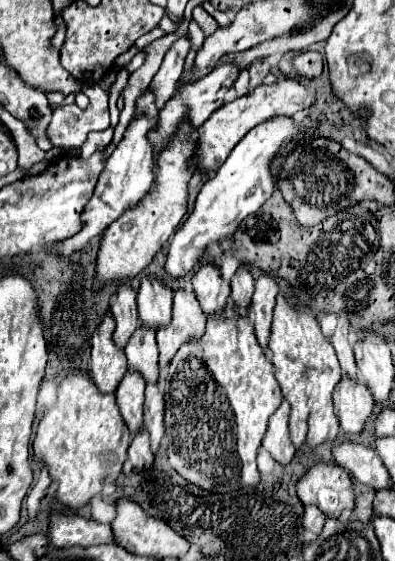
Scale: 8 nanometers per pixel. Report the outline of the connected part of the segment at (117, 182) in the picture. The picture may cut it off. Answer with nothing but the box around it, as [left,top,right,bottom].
[55,89,159,255]

